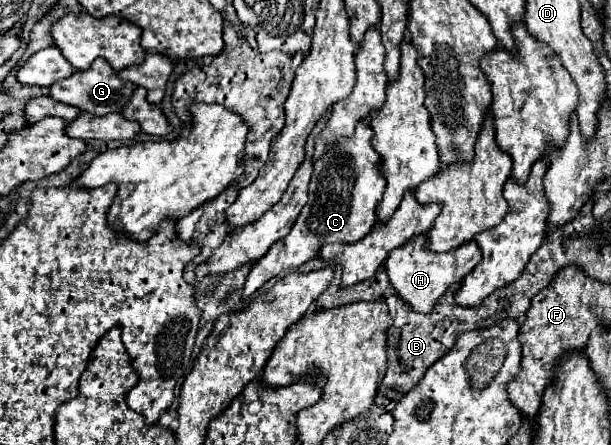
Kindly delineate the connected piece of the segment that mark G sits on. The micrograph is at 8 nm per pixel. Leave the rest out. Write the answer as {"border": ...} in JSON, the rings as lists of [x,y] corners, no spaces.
{"border":[[[96,59],[90,69],[86,71],[74,71],[68,79],[62,79],[58,83],[54,83],[50,87],[50,97],[78,107],[80,111],[88,111],[92,115],[108,115],[108,113],[120,113],[122,107],[128,103],[128,99],[132,97],[134,85],[130,81],[124,81],[116,75],[116,71],[104,61],[104,59]]]}

